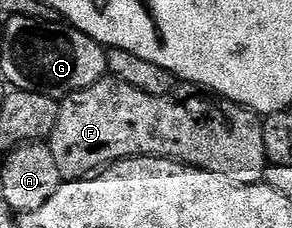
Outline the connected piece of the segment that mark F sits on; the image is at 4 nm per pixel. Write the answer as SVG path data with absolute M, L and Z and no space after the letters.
M104 76L89 88L66 95L59 102L59 115L49 136L49 149L53 152L53 160L57 160L60 175L67 180L78 180L125 158L154 156L173 158L185 166L218 174L239 186L254 186L263 182L263 172L269 165L263 143L263 124L255 111L194 84L176 85L165 96L149 96L110 76Z

